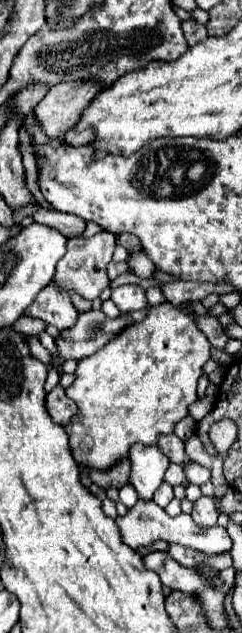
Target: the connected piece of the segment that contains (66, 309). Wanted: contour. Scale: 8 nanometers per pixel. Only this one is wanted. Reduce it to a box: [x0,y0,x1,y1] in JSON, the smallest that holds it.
[27,282,79,330]

